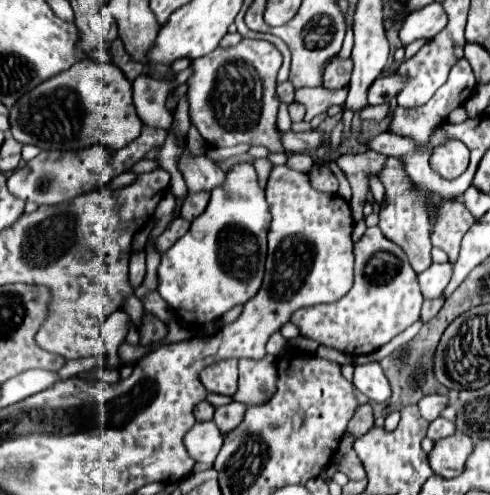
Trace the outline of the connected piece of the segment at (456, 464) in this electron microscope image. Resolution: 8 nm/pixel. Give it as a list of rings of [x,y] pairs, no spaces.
[[[454,433],[446,439],[440,439],[434,443],[434,449],[430,451],[430,467],[436,475],[444,479],[458,477],[464,471],[464,465],[468,461],[468,455],[472,453],[474,443],[464,433]]]

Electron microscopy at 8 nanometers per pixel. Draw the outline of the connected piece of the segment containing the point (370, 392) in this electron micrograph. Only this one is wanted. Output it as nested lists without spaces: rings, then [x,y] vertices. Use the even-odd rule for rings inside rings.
[[[378,363],[368,365],[356,365],[354,369],[354,385],[370,399],[384,403],[388,395],[392,395],[392,389],[388,385],[388,379]]]

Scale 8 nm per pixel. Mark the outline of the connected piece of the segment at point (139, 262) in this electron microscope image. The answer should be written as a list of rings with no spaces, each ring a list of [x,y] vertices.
[[[140,251],[140,253],[134,253],[134,255],[130,257],[128,279],[130,279],[132,289],[138,289],[138,287],[142,285],[144,275],[146,275],[146,255],[144,255],[144,251]]]

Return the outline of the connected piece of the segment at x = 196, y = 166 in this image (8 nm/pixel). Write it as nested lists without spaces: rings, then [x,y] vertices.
[[[184,149],[182,159],[180,159],[180,171],[186,179],[186,187],[190,193],[200,193],[200,191],[212,191],[216,185],[224,183],[226,173],[206,157],[188,157],[188,149]]]

